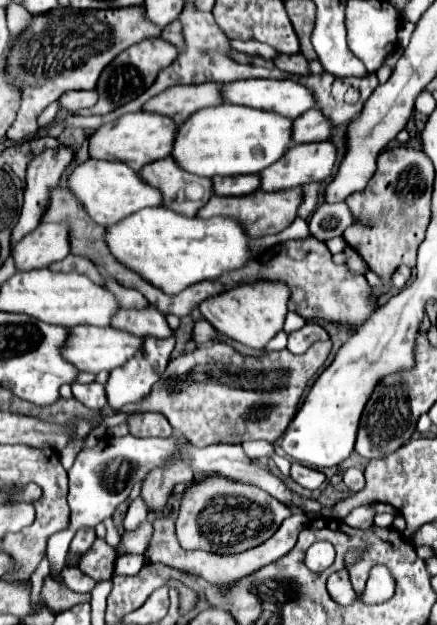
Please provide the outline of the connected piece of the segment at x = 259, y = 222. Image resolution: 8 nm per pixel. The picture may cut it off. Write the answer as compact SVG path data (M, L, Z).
M301 186L289 188L289 190L279 190L279 192L255 190L253 194L247 194L247 196L217 196L215 194L207 202L207 206L203 206L203 210L199 212L199 216L201 218L211 218L211 216L219 214L219 216L243 218L243 222L247 222L247 230L251 230L251 236L253 238L261 238L261 236L279 234L281 230L285 230L295 220L301 202L303 202L303 190L301 190Z

